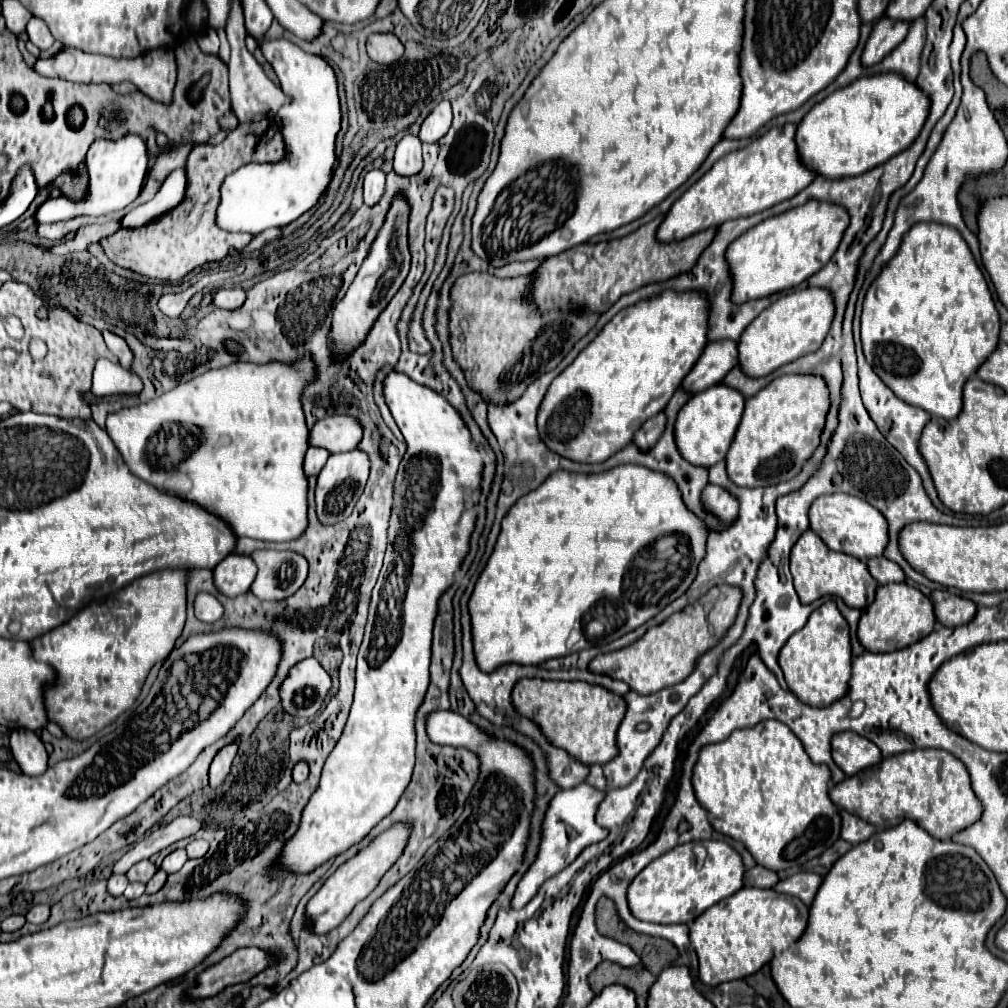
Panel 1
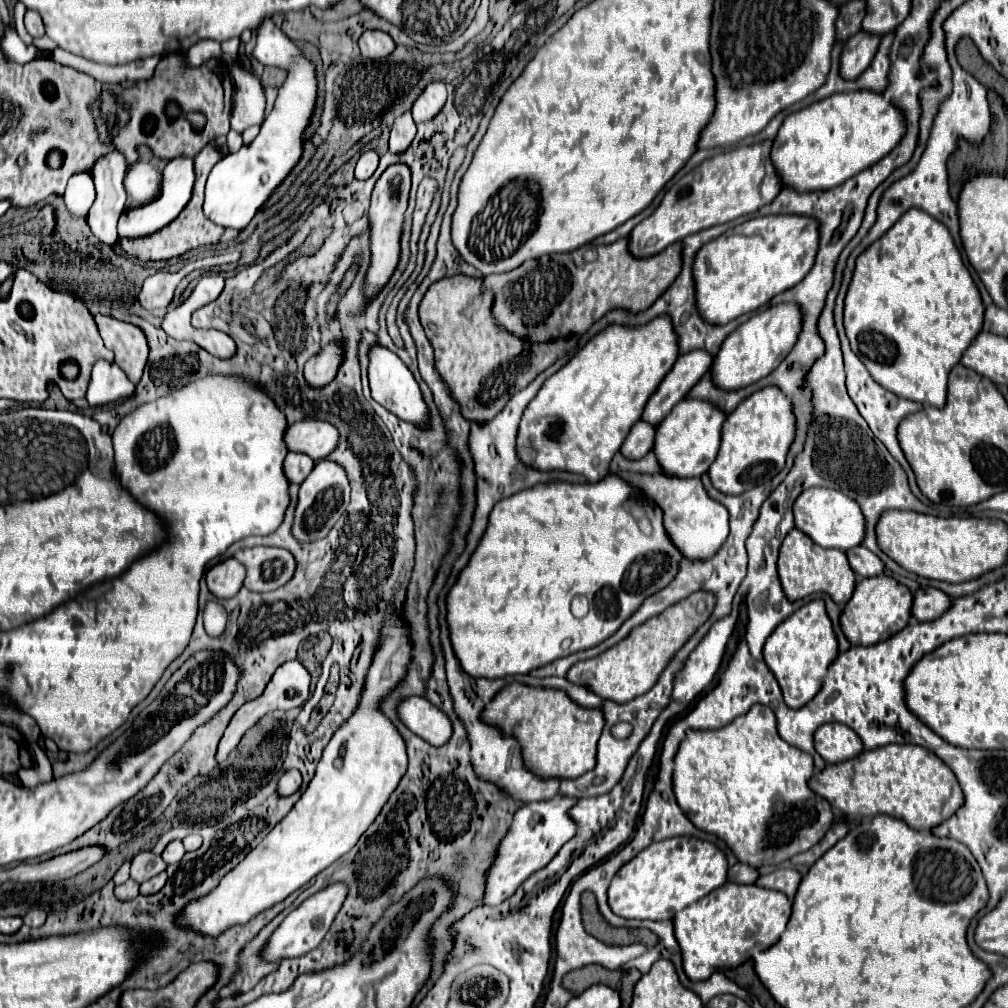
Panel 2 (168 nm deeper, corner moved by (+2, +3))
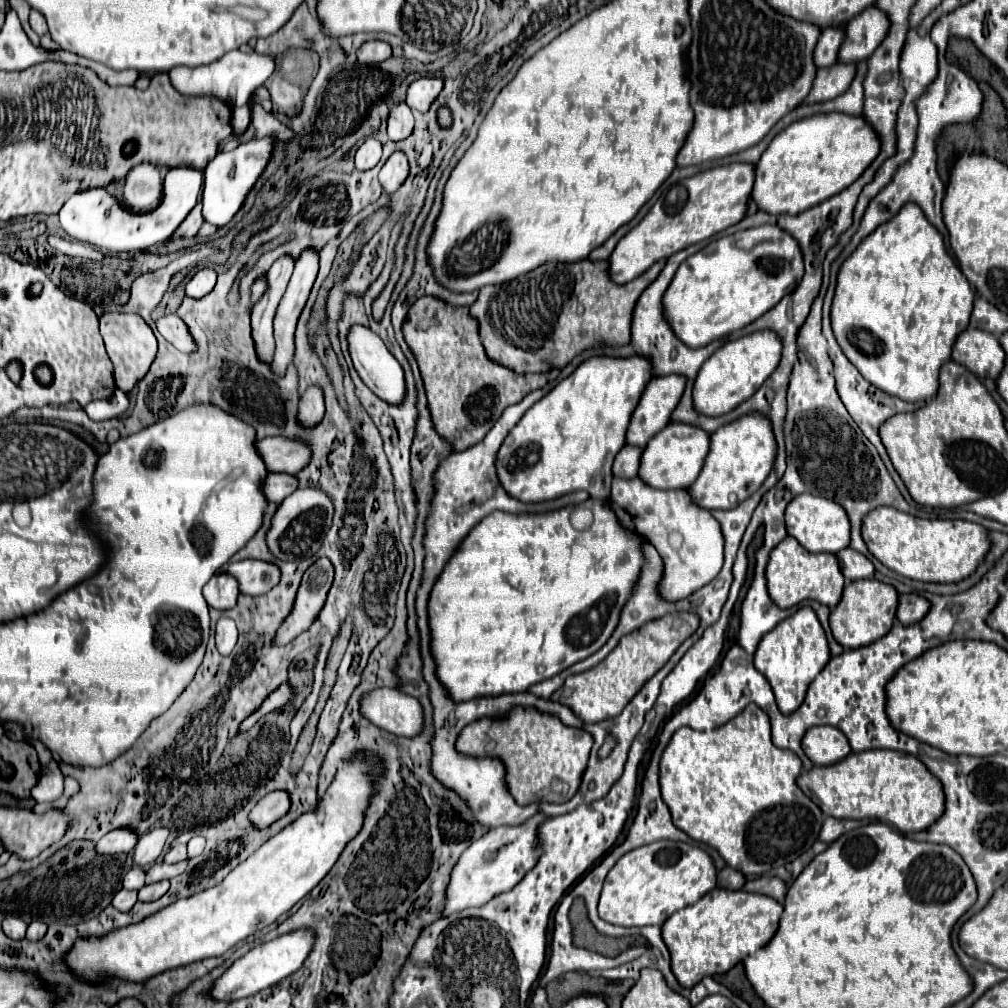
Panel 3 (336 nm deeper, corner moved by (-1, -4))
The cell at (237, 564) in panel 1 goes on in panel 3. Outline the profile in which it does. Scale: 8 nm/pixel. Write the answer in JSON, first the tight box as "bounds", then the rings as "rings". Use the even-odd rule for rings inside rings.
{"bounds":[204,573,238,611],"rings":[[[216,573],[206,585],[204,585],[204,599],[210,607],[218,611],[226,611],[234,607],[238,597],[238,581],[228,573]]]}

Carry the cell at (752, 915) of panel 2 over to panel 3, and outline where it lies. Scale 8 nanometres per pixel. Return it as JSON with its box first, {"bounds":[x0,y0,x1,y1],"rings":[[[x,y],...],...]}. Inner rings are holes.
{"bounds":[662,889,782,987],"rings":[[[714,889],[698,903],[676,911],[662,925],[662,939],[670,951],[672,973],[682,987],[694,987],[706,975],[718,975],[732,969],[744,957],[764,947],[778,929],[782,905],[760,893]]]}

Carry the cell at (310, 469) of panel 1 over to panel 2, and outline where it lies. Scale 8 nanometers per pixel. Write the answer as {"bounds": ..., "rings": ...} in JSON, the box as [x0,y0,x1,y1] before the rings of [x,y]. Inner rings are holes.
{"bounds":[285,452,315,484],"rings":[[[289,452],[285,458],[285,476],[291,484],[301,484],[309,476],[313,466],[315,466],[315,460],[311,460],[311,456]]]}

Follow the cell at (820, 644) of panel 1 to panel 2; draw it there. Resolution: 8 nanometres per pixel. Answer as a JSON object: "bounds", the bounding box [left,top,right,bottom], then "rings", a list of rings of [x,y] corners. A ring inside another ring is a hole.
{"bounds":[763,600,839,708],"rings":[[[811,600],[805,606],[801,606],[797,612],[793,612],[787,618],[787,622],[775,628],[775,632],[771,634],[771,638],[763,648],[763,658],[783,690],[785,704],[791,708],[801,708],[803,704],[815,698],[817,690],[821,688],[823,676],[827,674],[827,668],[835,660],[837,652],[839,652],[839,644],[833,632],[831,618],[827,616],[825,610],[825,602]]]}

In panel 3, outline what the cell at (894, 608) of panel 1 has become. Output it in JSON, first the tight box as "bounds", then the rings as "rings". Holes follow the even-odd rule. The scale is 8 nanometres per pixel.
{"bounds":[830,579,898,649],"rings":[[[876,579],[852,581],[850,585],[844,587],[840,603],[830,611],[832,635],[844,649],[856,649],[874,643],[876,639],[880,639],[890,631],[896,619],[896,607],[898,607],[898,593],[892,585],[880,583]]]}

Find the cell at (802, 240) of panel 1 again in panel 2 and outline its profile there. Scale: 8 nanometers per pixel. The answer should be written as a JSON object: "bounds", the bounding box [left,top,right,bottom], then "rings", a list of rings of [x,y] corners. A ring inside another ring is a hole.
{"bounds":[695,214,819,324],"rings":[[[779,214],[779,216],[763,216],[753,218],[743,224],[729,228],[719,238],[705,244],[695,256],[695,292],[697,292],[697,308],[701,318],[711,324],[727,324],[741,314],[753,312],[759,306],[767,304],[773,296],[793,288],[815,264],[815,252],[819,250],[819,220],[811,220],[811,216],[793,216],[793,214]]]}

